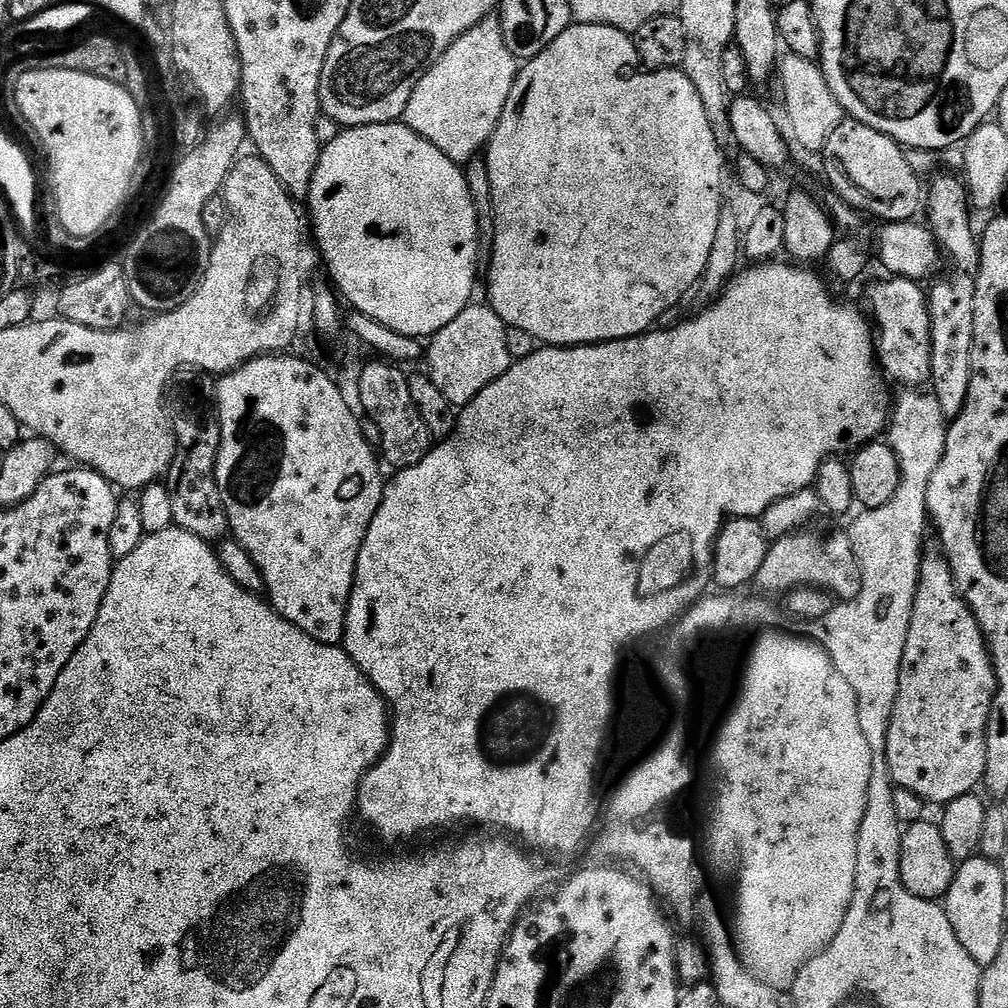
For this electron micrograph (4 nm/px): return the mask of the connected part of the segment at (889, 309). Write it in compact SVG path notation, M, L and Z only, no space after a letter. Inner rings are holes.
M884 279L888 280L881 284L872 284L868 288L867 311L878 329L878 364L889 381L897 380L904 384L900 386L916 390L931 381L929 293L914 280Z

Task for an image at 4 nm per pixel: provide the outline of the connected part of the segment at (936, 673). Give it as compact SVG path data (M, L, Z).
M925 555L920 561L920 577L916 587L914 598L914 614L910 618L910 630L906 634L906 650L902 654L902 666L900 667L900 681L898 682L898 694L896 704L893 706L893 716L890 718L889 734L886 738L885 756L888 759L889 775L893 785L897 788L914 790L914 794L921 796L929 805L943 806L949 804L954 798L966 796L977 791L981 787L984 771L986 770L986 726L992 709L992 699L996 697L996 671L992 668L992 657L988 651L988 645L984 643L984 636L980 632L980 626L976 623L976 616L968 603L964 601L956 589L956 579L952 577L952 567L943 555Z

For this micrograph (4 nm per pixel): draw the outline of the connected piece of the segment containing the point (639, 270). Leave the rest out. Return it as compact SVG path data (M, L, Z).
M573 22L567 30L562 34L558 34L558 38L554 38L554 42L550 42L550 46L546 46L546 50L542 50L542 54L538 54L532 60L527 61L517 71L516 81L510 90L510 98L506 98L506 110L502 110L502 118L486 145L490 190L494 202L494 210L492 211L494 214L494 258L486 269L486 276L488 276L487 303L498 314L498 318L502 318L504 324L510 327L518 327L519 330L526 330L536 342L544 346L602 344L606 340L625 340L631 336L640 336L643 332L655 329L657 327L656 319L661 317L662 313L670 306L681 303L686 290L690 290L690 286L694 286L694 282L698 282L698 278L702 278L702 270L706 270L706 262L710 259L710 250L714 247L714 234L718 231L718 218L722 207L720 191L724 188L724 156L725 153L714 138L714 130L710 130L710 118L706 118L702 98L698 98L698 90L694 90L694 82L690 82L690 78L685 72L675 68L645 70L638 58L635 39L629 33L618 30L614 26Z

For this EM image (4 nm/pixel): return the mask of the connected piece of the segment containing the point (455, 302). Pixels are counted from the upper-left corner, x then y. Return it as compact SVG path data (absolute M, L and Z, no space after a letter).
M403 122L395 124L367 124L361 128L344 128L329 144L323 145L320 161L314 170L314 178L310 182L310 190L306 201L308 212L312 215L312 232L316 235L316 244L320 247L320 256L328 267L327 275L334 285L335 291L345 301L352 303L357 312L374 318L374 322L382 322L390 330L398 330L398 334L406 334L417 338L430 338L442 326L454 322L462 310L473 303L472 291L476 288L476 255L478 254L478 214L474 214L474 198L470 198L470 186L466 186L464 168L454 163L438 146L426 142L414 130L410 130Z

